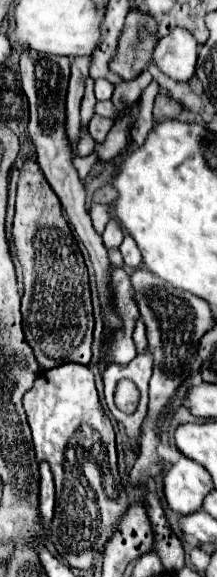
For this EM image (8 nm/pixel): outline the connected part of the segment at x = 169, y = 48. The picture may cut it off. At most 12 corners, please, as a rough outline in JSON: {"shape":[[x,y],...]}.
{"shape":[[176,28],[158,40],[152,64],[176,82],[194,76],[198,44]]}

